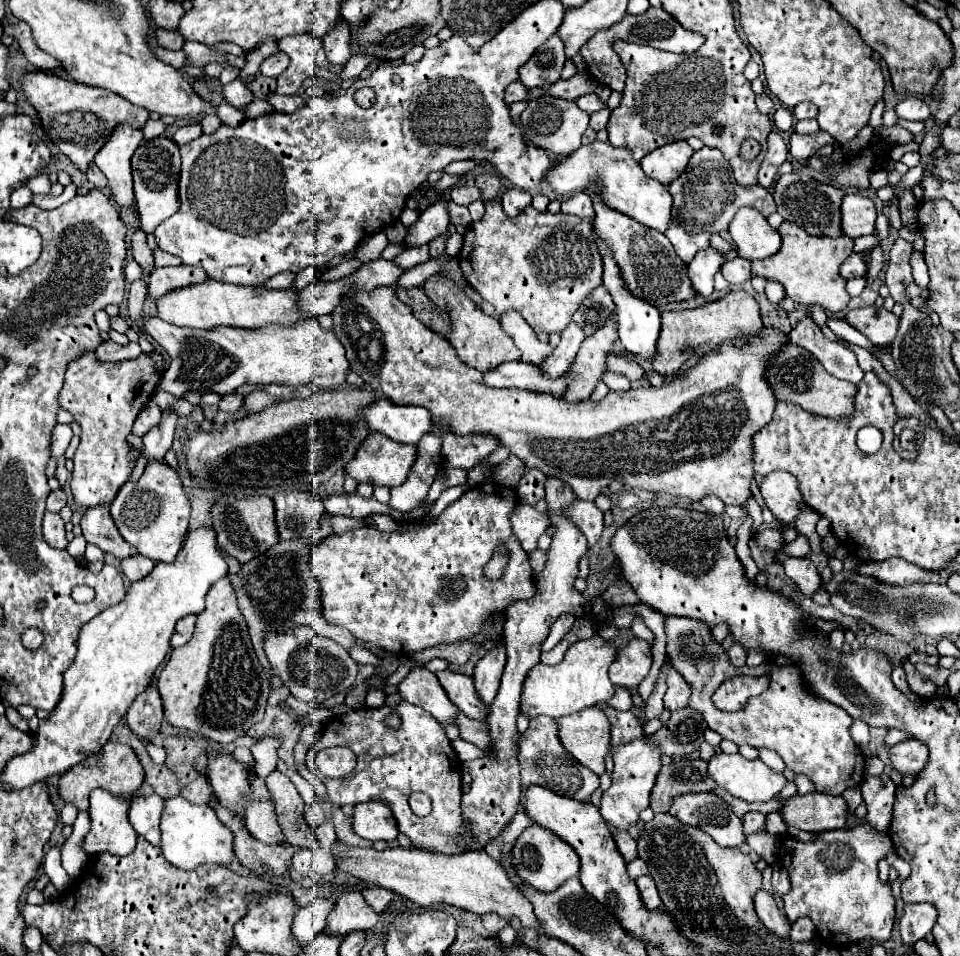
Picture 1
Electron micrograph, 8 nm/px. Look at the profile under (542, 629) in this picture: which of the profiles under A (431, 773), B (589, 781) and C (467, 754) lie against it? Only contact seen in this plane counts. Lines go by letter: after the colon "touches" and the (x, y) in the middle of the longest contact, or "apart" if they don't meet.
A: touches (460, 816)
B: touches (519, 764)
C: touches (473, 759)

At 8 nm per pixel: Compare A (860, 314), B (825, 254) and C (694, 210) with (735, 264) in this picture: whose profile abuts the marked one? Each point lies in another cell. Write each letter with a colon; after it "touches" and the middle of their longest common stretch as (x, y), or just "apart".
A: apart
B: touches (750, 268)
C: apart

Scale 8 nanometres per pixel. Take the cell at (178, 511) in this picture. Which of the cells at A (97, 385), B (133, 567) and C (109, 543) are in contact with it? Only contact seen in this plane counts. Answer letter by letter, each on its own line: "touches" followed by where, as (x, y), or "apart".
A: touches (117, 491)
B: touches (146, 556)
C: touches (119, 530)

